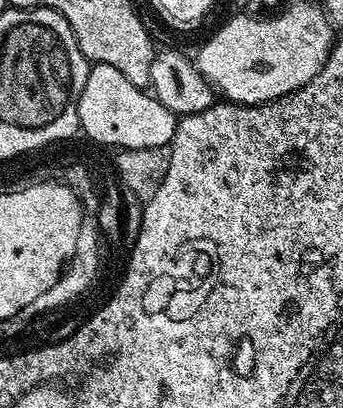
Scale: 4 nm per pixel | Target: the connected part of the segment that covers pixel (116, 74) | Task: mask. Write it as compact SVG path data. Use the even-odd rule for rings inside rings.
M92 63L87 69L85 86L81 90L79 99L79 126L82 135L87 135L89 139L96 140L99 144L112 144L112 149L121 148L165 148L170 145L175 137L175 126L177 117L175 113L169 111L165 106L161 106L154 94L150 91L133 86L121 70L113 70L113 66Z

